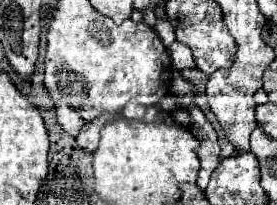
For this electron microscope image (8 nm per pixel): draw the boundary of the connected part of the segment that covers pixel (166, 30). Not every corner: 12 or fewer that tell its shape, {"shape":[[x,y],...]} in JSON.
{"shape":[[157,22],[155,30],[169,48],[175,42],[175,32],[169,22]]}

